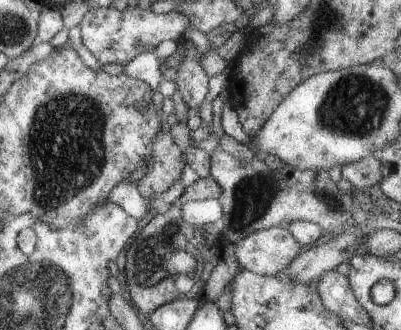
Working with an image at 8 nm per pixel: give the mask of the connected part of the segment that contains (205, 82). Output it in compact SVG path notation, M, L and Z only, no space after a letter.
M187 37L181 40L185 47L180 54L183 62L177 67L176 84L188 109L201 110L209 92L209 75L202 68L202 53Z

